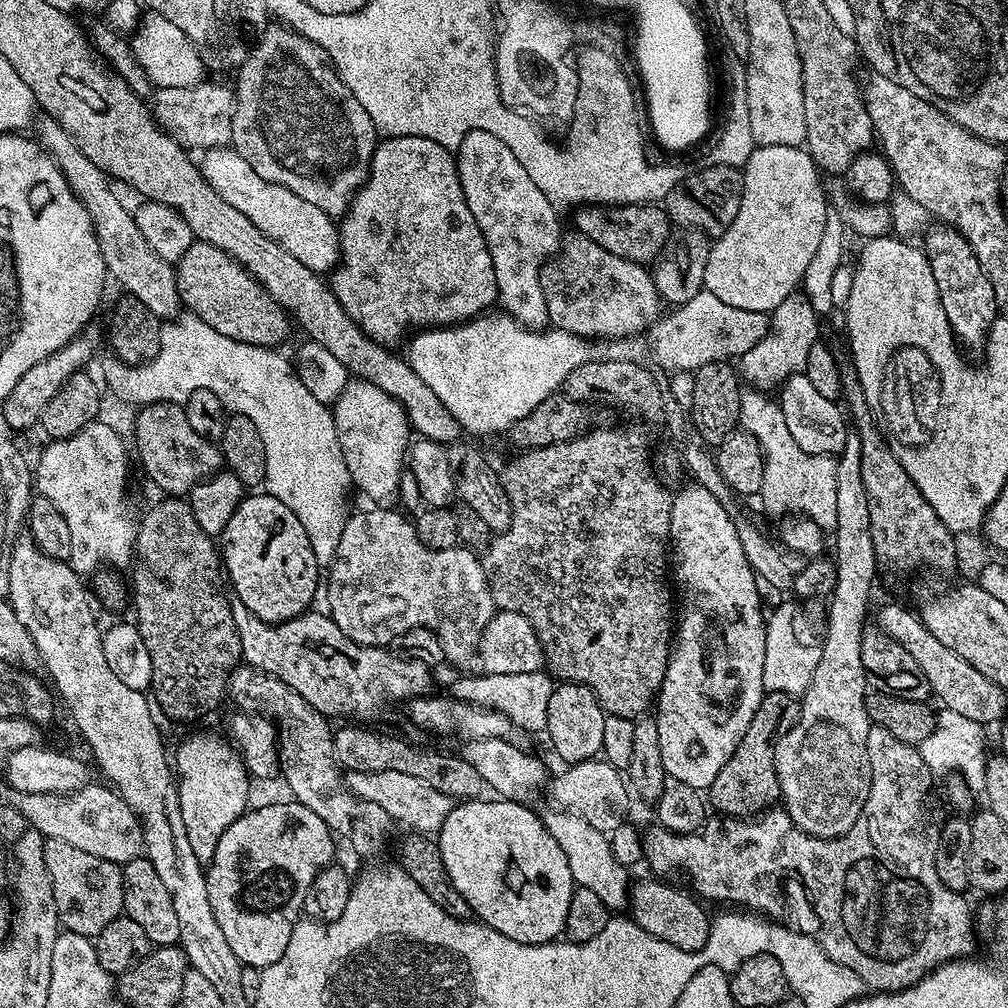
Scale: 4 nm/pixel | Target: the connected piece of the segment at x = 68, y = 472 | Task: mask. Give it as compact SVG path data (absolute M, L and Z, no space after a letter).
M97 418L92 423L82 426L82 430L78 430L78 434L74 434L70 438L62 438L61 440L52 440L44 448L44 453L40 456L40 465L35 465L34 468L34 488L37 493L46 498L50 498L50 502L54 502L55 508L58 509L58 514L62 514L62 518L66 518L66 527L70 530L70 546L72 554L70 563L75 572L87 574L95 570L99 564L118 564L124 565L128 563L134 556L134 516L132 520L132 512L128 509L128 496L124 493L124 487L128 484L128 452L130 456L130 448L124 445L124 440L111 428L108 424L103 424L103 419Z

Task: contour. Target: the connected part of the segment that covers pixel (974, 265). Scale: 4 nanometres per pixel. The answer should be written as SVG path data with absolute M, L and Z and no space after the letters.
M943 222L936 226L937 228L929 227L923 233L922 247L925 258L930 262L930 274L934 274L940 305L957 341L965 349L968 347L976 354L983 353L988 342L988 332L998 315L994 286L990 286L970 242L966 242L964 235L957 228Z

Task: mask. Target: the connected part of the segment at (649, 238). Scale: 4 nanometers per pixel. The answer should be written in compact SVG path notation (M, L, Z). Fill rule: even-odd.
M614 204L611 206L580 206L575 209L575 231L588 236L602 250L618 254L618 258L633 260L636 264L651 265L668 241L670 221L663 207L650 204Z

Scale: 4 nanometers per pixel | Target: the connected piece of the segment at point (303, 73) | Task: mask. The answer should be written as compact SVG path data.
M279 22L273 23L261 31L252 51L249 52L248 57L240 65L235 76L236 110L234 112L234 122L232 123L231 147L235 148L239 156L246 158L246 162L250 162L250 170L254 170L260 178L266 178L266 182L286 186L291 192L298 194L298 198L306 198L306 202L318 206L318 210L322 210L330 217L343 217L352 204L356 191L363 188L364 182L368 178L368 167L372 165L372 155L378 143L378 130L374 126L370 114L366 114L362 102L358 102L358 98L354 98L354 94L342 82L342 78L336 73L336 69L332 67L332 61L324 53L322 46L318 46L312 40L307 40L302 34L292 31L291 28Z

